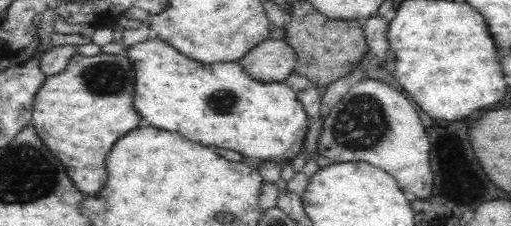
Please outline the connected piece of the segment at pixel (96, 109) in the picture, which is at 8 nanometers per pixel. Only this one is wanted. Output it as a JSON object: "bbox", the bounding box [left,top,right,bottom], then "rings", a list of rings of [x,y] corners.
{"bbox":[31,54,141,194],"rings":[[[97,54],[96,56],[73,56],[63,73],[49,75],[35,94],[31,124],[35,127],[45,146],[63,162],[69,178],[81,192],[95,194],[107,182],[105,160],[113,144],[127,132],[138,128],[141,115],[134,107],[135,70],[132,60],[120,54]]]}

